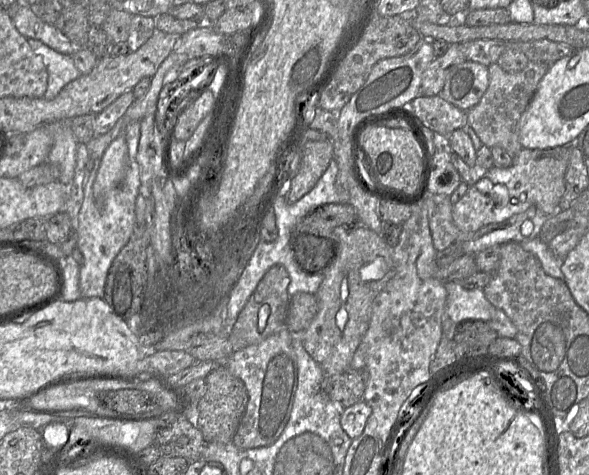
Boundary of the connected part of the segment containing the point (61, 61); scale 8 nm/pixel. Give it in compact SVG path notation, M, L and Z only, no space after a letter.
M28 38L27 42L34 53L41 56L47 69L45 100L54 99L67 84L81 76L70 55L59 53L36 39Z

